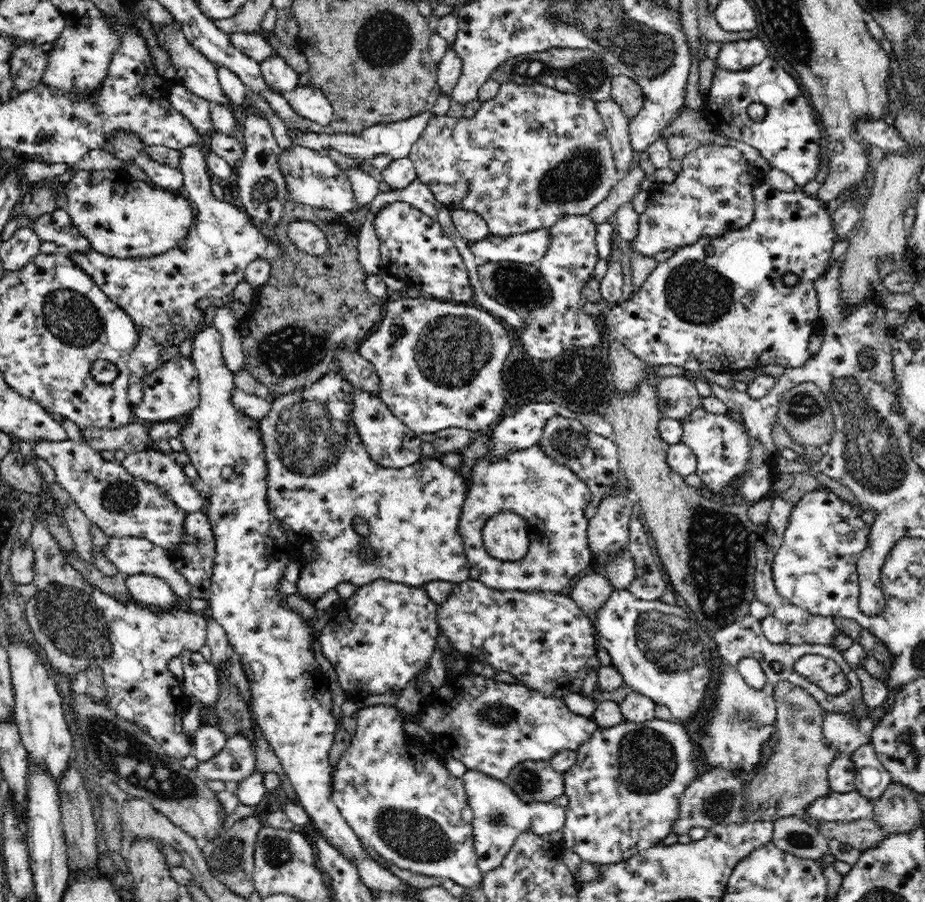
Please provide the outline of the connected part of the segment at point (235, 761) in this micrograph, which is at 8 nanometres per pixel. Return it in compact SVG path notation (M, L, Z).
M236 735L227 740L224 749L214 758L199 762L196 772L207 781L219 780L227 785L238 784L256 769L256 750L245 736Z

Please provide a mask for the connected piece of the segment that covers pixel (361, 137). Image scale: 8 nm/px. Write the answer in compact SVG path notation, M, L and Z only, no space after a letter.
M430 110L422 112L418 116L406 120L399 120L388 124L375 124L370 128L366 128L359 135L351 135L348 133L316 133L310 131L302 131L300 129L290 129L289 132L294 133L294 141L300 145L306 145L308 148L315 149L316 152L326 156L328 150L337 150L350 158L358 160L373 159L380 154L390 154L393 160L409 158L409 152L412 145L420 138L422 131L426 128L428 121L433 117Z

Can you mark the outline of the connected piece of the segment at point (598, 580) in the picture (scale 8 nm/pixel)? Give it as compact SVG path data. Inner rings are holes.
M600 572L588 573L572 588L569 597L583 610L591 620L595 610L608 600L615 588Z

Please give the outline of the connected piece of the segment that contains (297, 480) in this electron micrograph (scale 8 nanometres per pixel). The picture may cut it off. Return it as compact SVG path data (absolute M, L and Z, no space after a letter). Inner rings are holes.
M335 369L333 374L327 373L324 377L312 383L310 387L304 387L288 395L273 395L271 397L270 412L264 418L258 420L259 432L262 432L264 448L266 448L268 508L277 517L277 520L288 524L294 532L297 532L305 540L309 541L309 544L315 550L311 561L302 562L300 566L299 577L296 583L297 593L300 595L300 598L307 601L320 599L328 590L335 589L340 582L348 582L355 584L357 587L363 587L365 584L372 583L375 580L386 579L392 583L407 584L409 587L420 587L432 581L448 581L456 584L468 580L470 567L458 526L461 509L464 505L464 480L460 478L456 471L449 470L438 459L424 457L420 462L401 469L382 467L374 462L368 454L364 443L361 442L356 427L349 420L351 386L352 384L348 382L348 378ZM356 518L362 518L365 522L368 522L369 533L366 535L366 538L362 539L355 531L354 520ZM362 544L365 544L367 548L371 548L375 552L375 560L362 560L362 557L360 557Z

